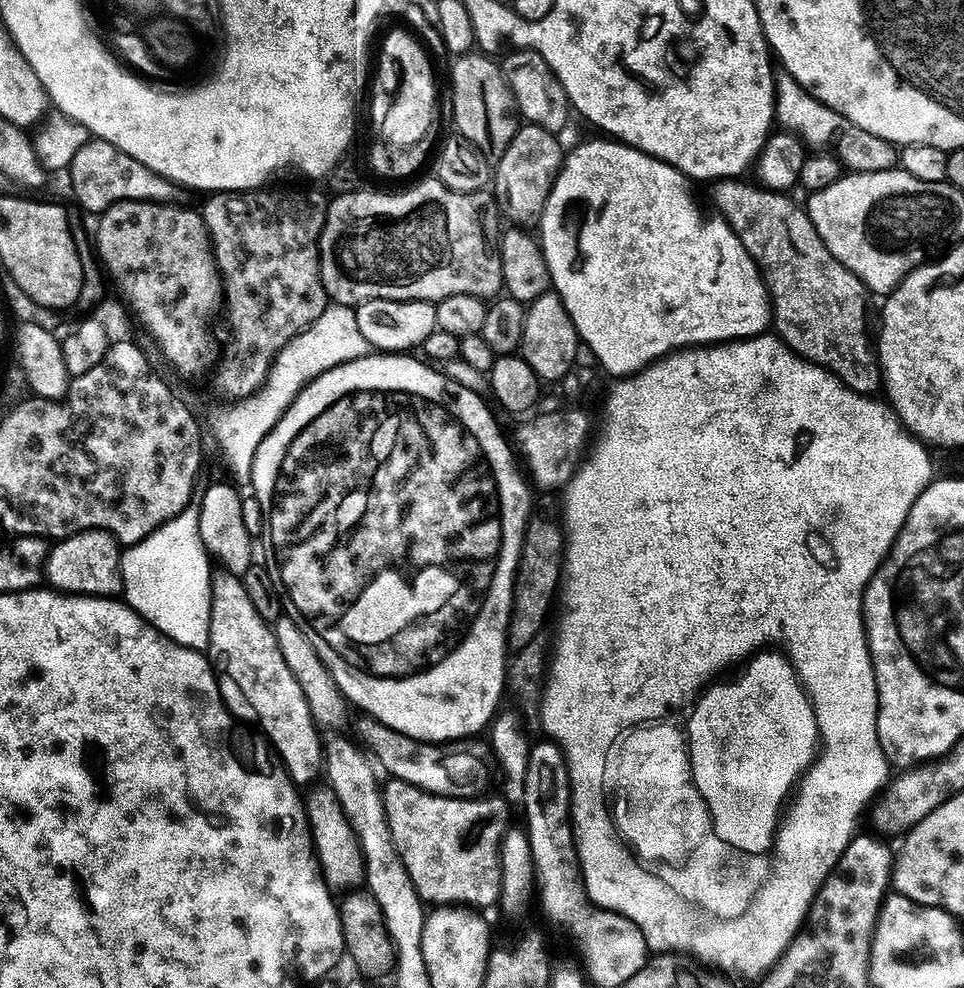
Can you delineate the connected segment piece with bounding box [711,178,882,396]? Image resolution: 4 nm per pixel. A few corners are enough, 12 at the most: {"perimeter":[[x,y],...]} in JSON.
{"perimeter":[[711,185],[770,324],[860,396],[882,388],[870,293],[791,195]]}

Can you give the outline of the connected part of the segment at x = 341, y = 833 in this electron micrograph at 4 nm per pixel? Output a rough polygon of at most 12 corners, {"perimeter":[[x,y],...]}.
{"perimeter":[[334,790],[306,796],[329,889],[365,883],[364,855]]}

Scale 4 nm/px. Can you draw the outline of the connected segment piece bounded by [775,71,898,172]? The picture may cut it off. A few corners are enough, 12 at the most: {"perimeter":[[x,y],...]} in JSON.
{"perimeter":[[790,73],[776,78],[781,129],[828,146],[854,172],[893,167],[898,152],[818,102]]}

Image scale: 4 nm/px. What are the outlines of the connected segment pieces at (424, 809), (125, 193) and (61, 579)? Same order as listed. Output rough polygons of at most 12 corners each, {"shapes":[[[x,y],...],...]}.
{"shapes":[[[389,779],[392,841],[428,906],[495,905],[509,805]],[[90,138],[66,175],[85,213],[172,202],[177,185]],[[100,528],[49,547],[49,589],[73,596],[121,591],[121,545]]]}

